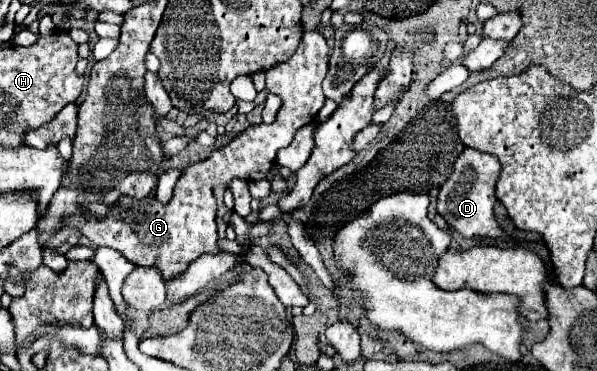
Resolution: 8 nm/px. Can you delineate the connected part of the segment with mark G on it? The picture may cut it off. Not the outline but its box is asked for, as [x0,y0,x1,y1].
[62,32,328,280]

